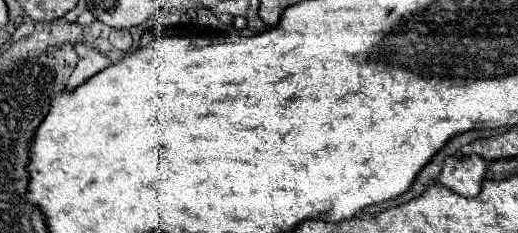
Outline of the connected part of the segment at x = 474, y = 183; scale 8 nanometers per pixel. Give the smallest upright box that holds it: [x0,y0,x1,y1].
[438,155,488,197]

